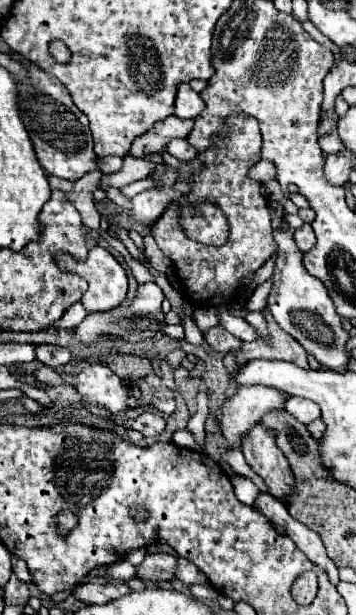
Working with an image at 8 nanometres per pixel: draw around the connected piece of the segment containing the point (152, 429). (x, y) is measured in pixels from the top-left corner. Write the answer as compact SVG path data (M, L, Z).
M142 412L138 418L122 422L122 426L124 426L124 428L130 428L130 430L136 430L136 432L140 432L140 434L144 434L144 436L156 438L156 436L160 436L160 434L164 432L166 422L164 422L164 418L162 418L160 414Z

